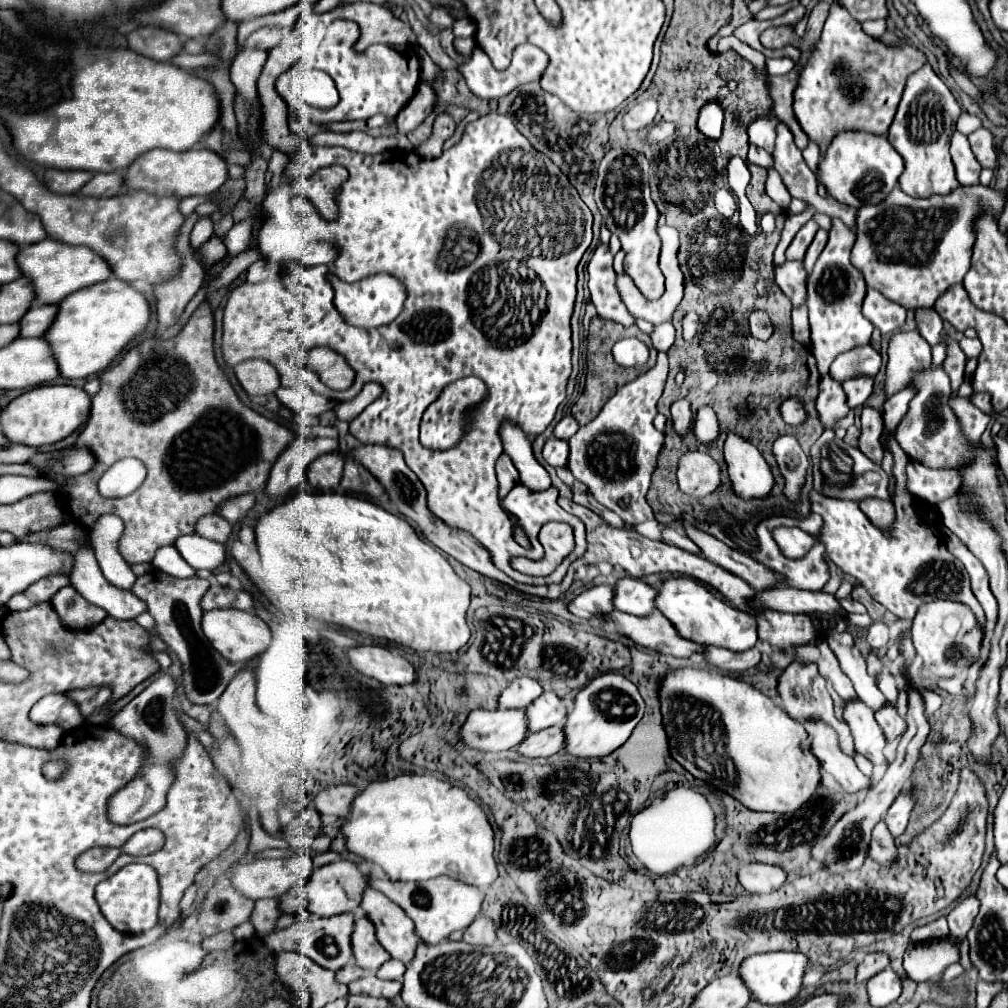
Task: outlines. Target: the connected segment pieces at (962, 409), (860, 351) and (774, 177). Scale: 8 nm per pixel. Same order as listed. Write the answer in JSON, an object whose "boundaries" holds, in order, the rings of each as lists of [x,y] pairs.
{"boundaries":[[[[952,397],[948,400],[948,405],[958,417],[965,438],[981,447],[980,438],[992,418],[986,414],[987,418],[979,418],[979,409],[966,398]]],[[[862,345],[862,347],[854,347],[846,353],[840,353],[830,367],[830,375],[840,383],[844,379],[852,379],[856,375],[874,377],[880,369],[880,363],[882,363],[880,353],[872,345]]],[[[772,167],[772,169],[768,169],[768,179],[766,179],[765,190],[768,193],[768,197],[780,205],[780,207],[784,207],[784,209],[788,208],[790,205],[790,195],[788,195],[788,189],[786,189],[785,185],[782,185],[782,178],[780,173],[776,173],[776,169]]]]}

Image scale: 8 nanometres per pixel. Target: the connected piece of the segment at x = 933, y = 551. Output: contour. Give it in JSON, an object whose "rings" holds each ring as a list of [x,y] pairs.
{"rings":[[[810,491],[810,511],[818,513],[824,521],[820,535],[810,535],[797,527],[782,526],[772,531],[772,537],[782,555],[786,555],[788,559],[804,557],[808,549],[816,541],[820,541],[826,547],[830,561],[834,561],[842,571],[860,579],[868,593],[900,619],[914,619],[918,607],[926,601],[950,599],[968,605],[978,623],[984,627],[986,635],[986,615],[972,593],[970,575],[964,569],[962,561],[958,561],[946,549],[940,531],[932,531],[932,527],[928,527],[924,519],[920,519],[920,511],[916,511],[914,499],[906,491],[898,491],[894,503],[896,523],[890,533],[884,533],[868,521],[868,517],[854,501],[834,499]]]}

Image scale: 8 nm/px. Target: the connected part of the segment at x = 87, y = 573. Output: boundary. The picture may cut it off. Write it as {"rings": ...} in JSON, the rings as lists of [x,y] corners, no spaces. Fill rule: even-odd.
{"rings":[[[88,547],[76,553],[76,571],[70,575],[70,585],[86,601],[106,609],[107,614],[113,618],[132,620],[138,613],[142,613],[142,601],[134,599],[130,591],[122,591],[104,579],[98,561]]]}

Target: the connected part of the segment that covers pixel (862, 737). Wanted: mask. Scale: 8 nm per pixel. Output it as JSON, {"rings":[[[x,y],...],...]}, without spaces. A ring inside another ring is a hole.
{"rings":[[[862,701],[848,703],[844,711],[844,721],[850,725],[856,751],[870,759],[874,765],[884,765],[884,735],[880,731],[880,725],[874,719],[874,711],[866,707]]]}

